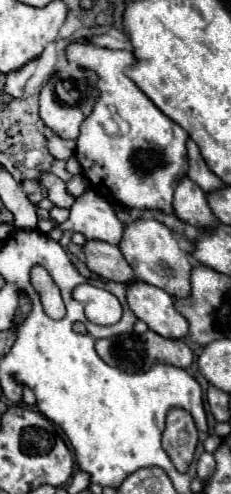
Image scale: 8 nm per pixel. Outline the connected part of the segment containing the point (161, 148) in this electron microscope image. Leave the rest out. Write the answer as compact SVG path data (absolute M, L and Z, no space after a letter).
M72 42L66 46L66 58L80 70L92 70L98 76L96 88L100 90L100 98L96 100L92 114L82 122L80 136L76 140L76 158L82 164L82 172L92 184L92 188L112 204L136 210L154 208L172 214L174 188L178 186L178 180L186 176L188 168L186 158L188 134L174 120L162 114L156 108L156 104L124 74L124 70L134 64L134 56L130 50L108 50L88 42Z

